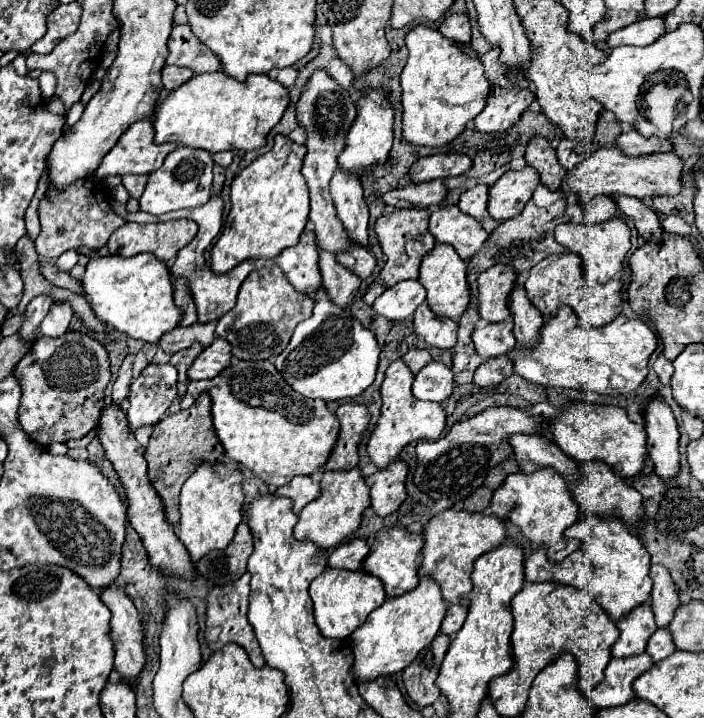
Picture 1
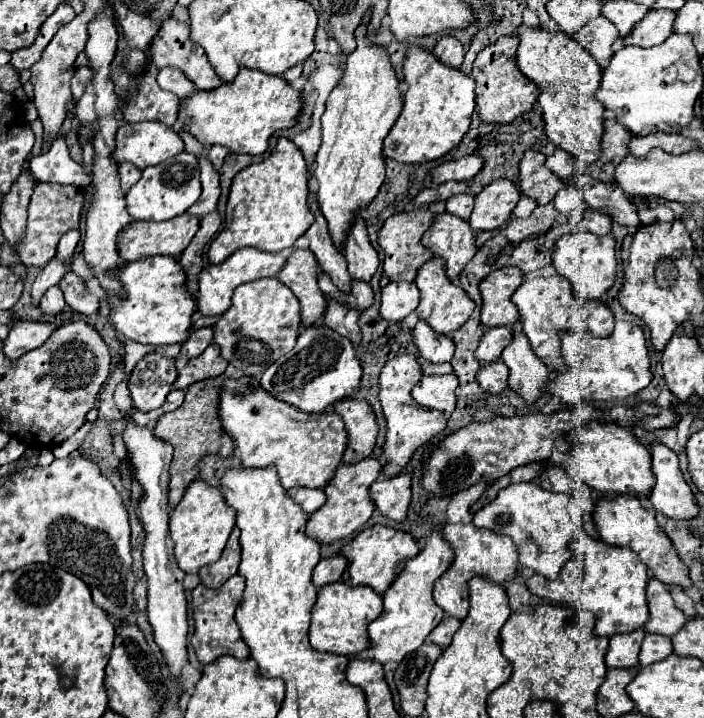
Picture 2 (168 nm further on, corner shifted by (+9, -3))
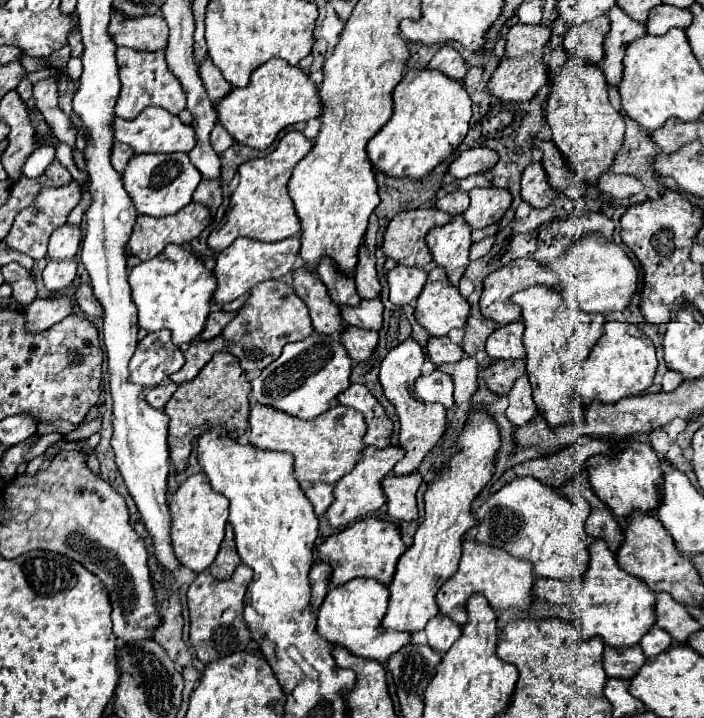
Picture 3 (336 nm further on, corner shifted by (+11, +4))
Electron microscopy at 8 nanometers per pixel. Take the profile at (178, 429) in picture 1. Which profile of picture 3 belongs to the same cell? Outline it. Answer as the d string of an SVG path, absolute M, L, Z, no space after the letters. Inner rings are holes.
M219 351L213 359L199 371L193 381L185 381L179 385L175 395L165 405L165 413L169 415L169 451L171 461L177 471L185 471L187 457L191 453L191 443L215 425L225 425L233 439L241 437L249 425L249 405L251 405L251 383L247 373L241 369L237 359L229 351Z

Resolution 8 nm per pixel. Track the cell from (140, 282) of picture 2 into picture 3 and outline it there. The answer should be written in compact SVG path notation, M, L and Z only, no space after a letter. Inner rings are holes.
M169 245L159 257L143 261L131 269L131 289L133 303L139 311L139 327L145 331L169 329L175 345L189 343L199 337L211 311L215 287L217 279L213 271L205 269L203 259L191 251L185 251L183 245Z

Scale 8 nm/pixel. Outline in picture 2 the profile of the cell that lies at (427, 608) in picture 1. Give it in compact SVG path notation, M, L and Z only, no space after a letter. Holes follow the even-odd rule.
M435 530L425 548L407 562L405 570L397 576L393 586L383 594L383 612L369 624L369 648L355 654L357 660L371 660L379 664L401 662L409 652L417 650L431 630L441 622L443 610L433 600L433 582L443 574L453 560L451 546L443 540L441 532Z

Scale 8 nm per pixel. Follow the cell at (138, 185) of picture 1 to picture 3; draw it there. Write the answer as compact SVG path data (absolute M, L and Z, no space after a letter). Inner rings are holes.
M113 143L113 167L117 173L123 173L127 167L127 161L131 159L133 149L125 143Z

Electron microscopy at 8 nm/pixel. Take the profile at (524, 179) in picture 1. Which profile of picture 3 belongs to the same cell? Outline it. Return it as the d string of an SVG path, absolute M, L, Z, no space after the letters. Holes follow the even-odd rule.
M473 189L469 191L471 205L463 213L463 219L471 229L483 229L497 223L511 205L511 193L505 189Z

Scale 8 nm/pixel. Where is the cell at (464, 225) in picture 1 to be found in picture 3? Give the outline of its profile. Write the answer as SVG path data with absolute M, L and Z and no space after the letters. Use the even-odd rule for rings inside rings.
M457 215L451 223L431 229L427 235L427 245L433 255L433 263L443 267L451 285L457 287L461 275L469 265L471 227L461 215Z

